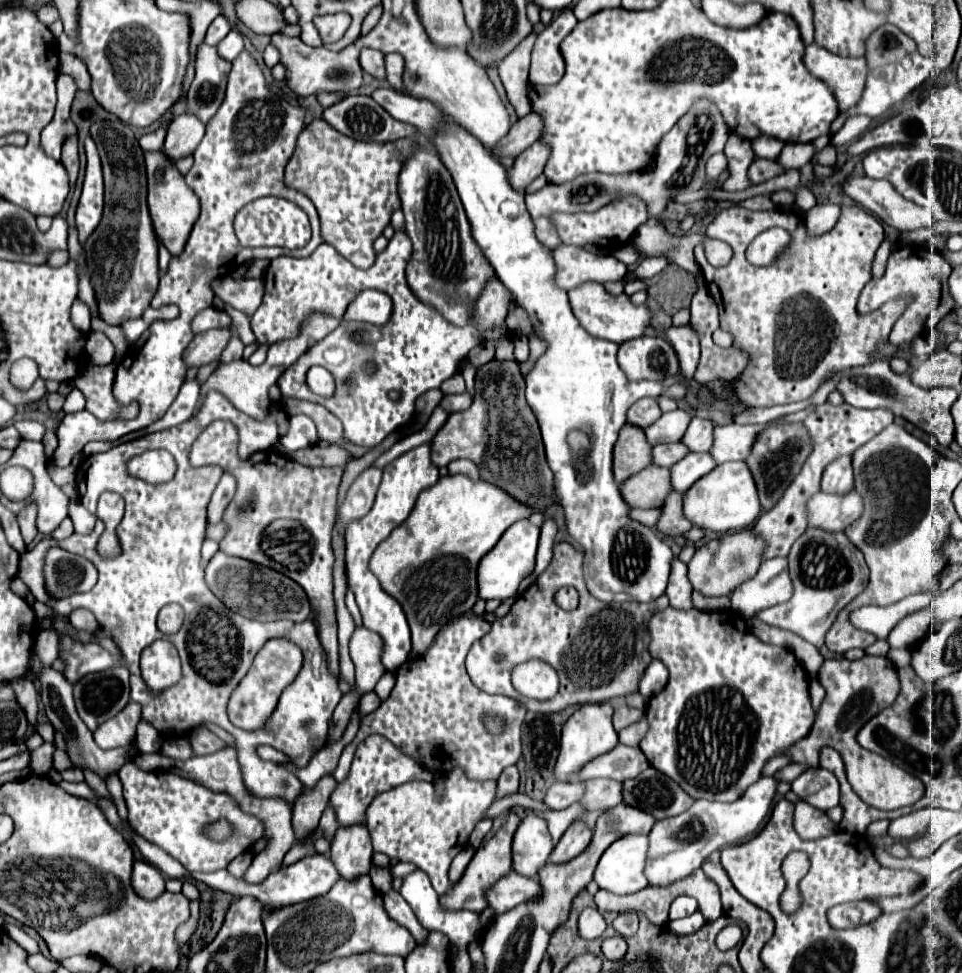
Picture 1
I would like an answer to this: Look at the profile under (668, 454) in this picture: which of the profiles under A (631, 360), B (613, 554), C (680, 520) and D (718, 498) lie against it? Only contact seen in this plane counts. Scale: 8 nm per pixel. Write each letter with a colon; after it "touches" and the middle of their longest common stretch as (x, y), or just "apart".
A: apart
B: apart
C: apart
D: apart

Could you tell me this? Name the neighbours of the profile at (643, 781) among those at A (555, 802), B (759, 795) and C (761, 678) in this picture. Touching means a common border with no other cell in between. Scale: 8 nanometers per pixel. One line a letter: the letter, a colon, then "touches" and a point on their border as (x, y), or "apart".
A: apart
B: touches (677, 814)
C: touches (673, 780)

